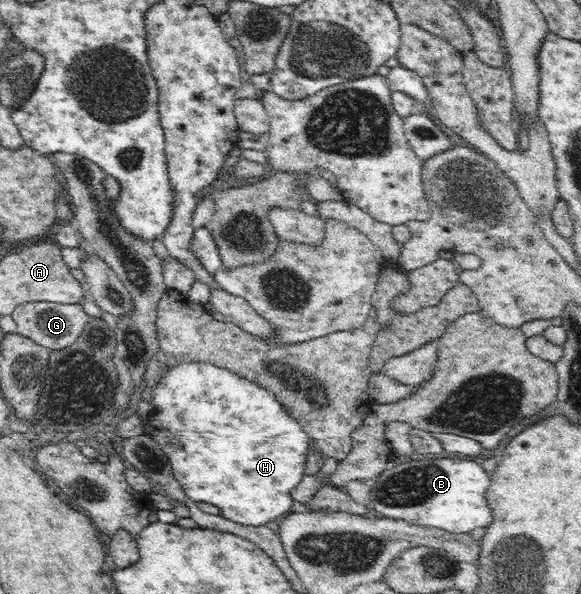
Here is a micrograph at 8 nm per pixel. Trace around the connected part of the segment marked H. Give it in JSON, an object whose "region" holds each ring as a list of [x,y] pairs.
{"region":[[[184,362],[180,366],[174,366],[166,376],[164,382],[158,390],[154,390],[154,404],[158,406],[156,416],[152,418],[152,422],[148,424],[148,434],[154,436],[158,444],[162,445],[162,449],[166,451],[172,467],[174,467],[174,475],[180,484],[182,484],[185,496],[197,502],[208,502],[212,506],[216,506],[221,510],[222,516],[230,522],[248,526],[267,526],[271,523],[276,524],[276,520],[286,516],[286,512],[292,508],[293,497],[291,491],[298,486],[302,477],[304,477],[304,464],[306,464],[306,456],[314,451],[312,440],[305,433],[304,427],[296,418],[286,411],[286,407],[282,405],[278,399],[268,393],[267,389],[260,387],[257,383],[250,382],[249,379],[242,378],[241,375],[234,374],[225,367],[214,366],[213,363],[206,362]]]}

